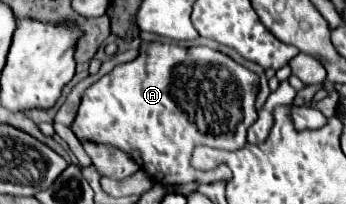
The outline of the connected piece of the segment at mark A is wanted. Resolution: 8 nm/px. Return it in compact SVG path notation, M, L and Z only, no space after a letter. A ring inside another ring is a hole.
M146 43L140 45L140 55L124 65L116 65L102 81L90 85L82 97L80 113L74 123L74 133L80 141L102 143L116 147L130 155L142 171L152 175L158 185L186 185L186 183L214 183L212 173L196 171L190 165L192 149L208 145L216 149L236 151L244 147L246 131L256 121L254 101L258 95L258 75L242 67L228 55L210 47L178 47L170 43Z

